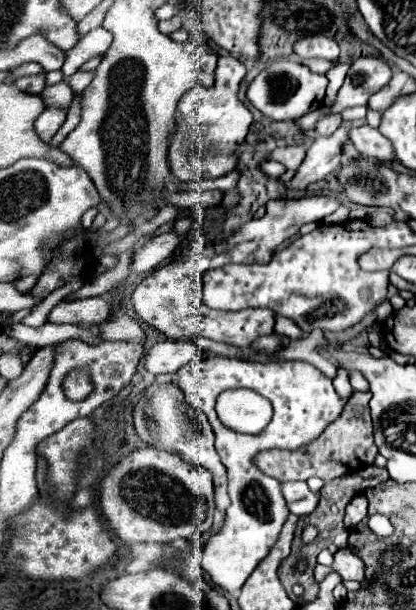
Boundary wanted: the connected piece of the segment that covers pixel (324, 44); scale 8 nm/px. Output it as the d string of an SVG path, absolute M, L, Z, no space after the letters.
M317 33L317 35L305 35L293 43L293 51L299 57L323 57L329 61L335 61L339 57L339 45L335 39Z

